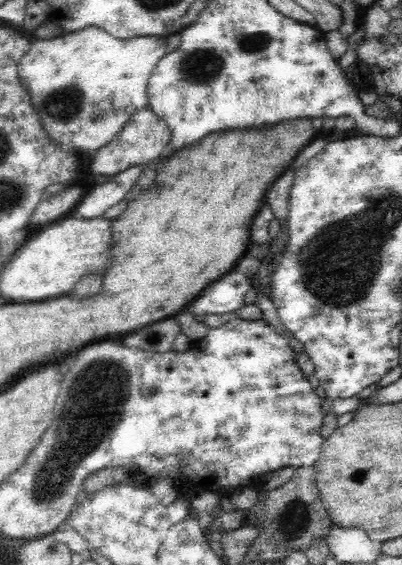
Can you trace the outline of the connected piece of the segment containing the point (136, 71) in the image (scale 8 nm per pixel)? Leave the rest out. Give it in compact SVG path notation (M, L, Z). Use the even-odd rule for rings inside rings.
M89 27L73 33L41 39L31 37L30 48L19 60L19 79L27 87L29 97L45 125L45 131L57 139L57 143L69 152L95 151L107 145L129 121L133 113L149 106L148 82L157 62L167 53L165 39L161 37L137 37L133 41L119 41L103 29Z

